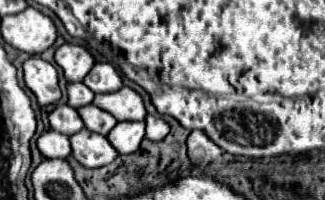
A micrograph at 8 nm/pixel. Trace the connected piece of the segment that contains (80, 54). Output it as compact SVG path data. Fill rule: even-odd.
M62 44L56 50L54 58L56 64L64 70L68 82L82 82L94 66L92 54L84 46L76 46L76 44Z

